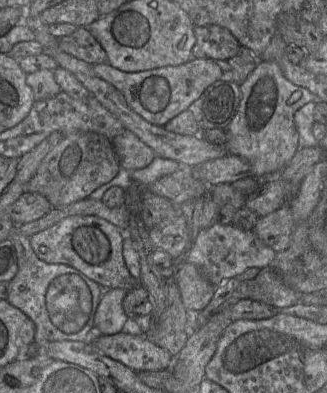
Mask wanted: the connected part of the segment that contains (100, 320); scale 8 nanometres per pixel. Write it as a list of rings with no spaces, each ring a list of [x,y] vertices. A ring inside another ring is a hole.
[[[115,288],[104,290],[94,317],[94,326],[102,335],[114,335],[123,331],[127,316],[123,309],[126,290]]]

